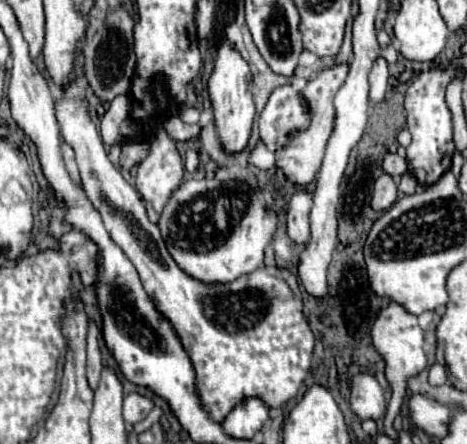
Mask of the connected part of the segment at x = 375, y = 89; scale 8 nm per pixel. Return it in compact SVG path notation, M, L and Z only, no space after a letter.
M377 59L369 73L369 103L371 103L371 107L375 107L377 103L383 101L387 85L389 85L387 63L383 59Z

